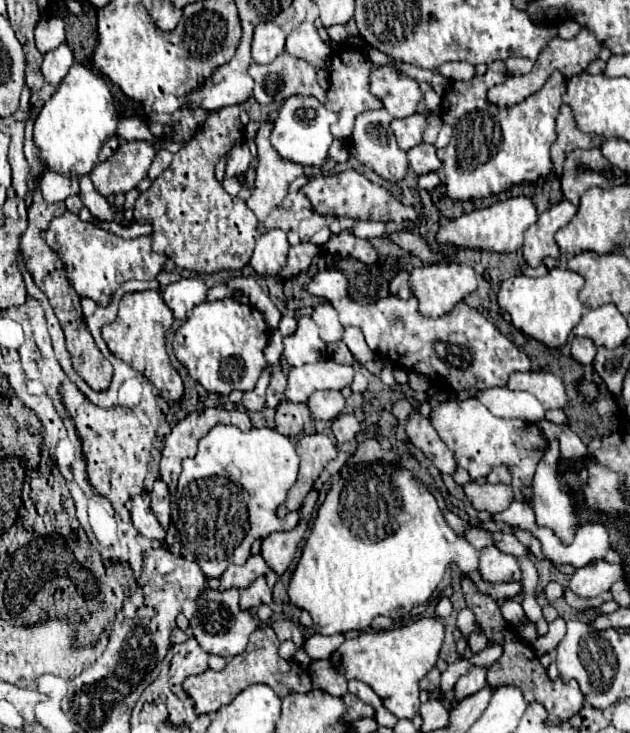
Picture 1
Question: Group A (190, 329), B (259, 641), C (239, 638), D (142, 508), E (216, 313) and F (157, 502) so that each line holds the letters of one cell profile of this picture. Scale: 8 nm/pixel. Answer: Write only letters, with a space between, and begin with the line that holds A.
A E
B
C
D
F

